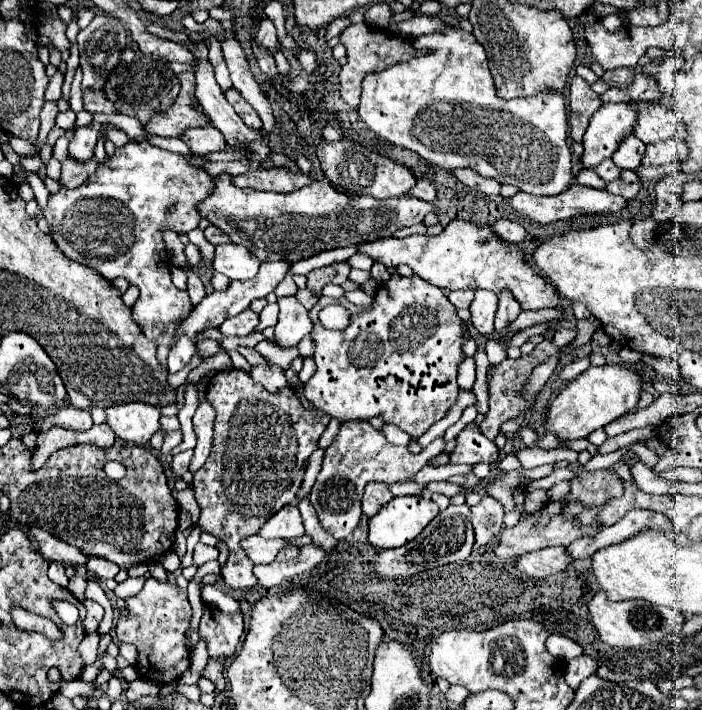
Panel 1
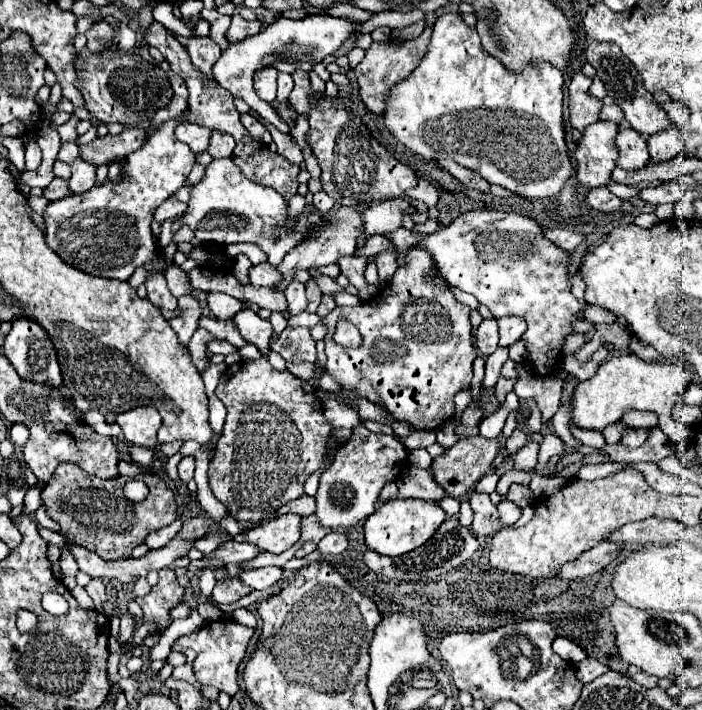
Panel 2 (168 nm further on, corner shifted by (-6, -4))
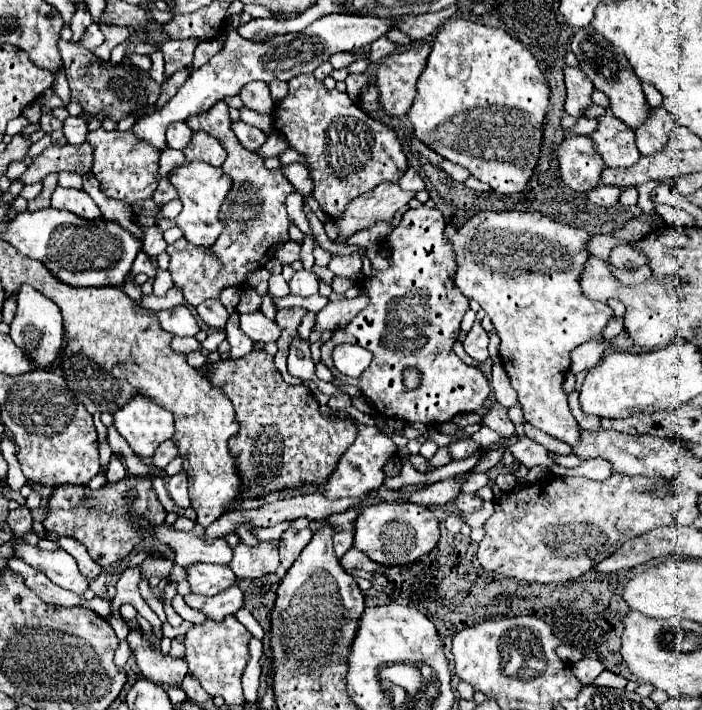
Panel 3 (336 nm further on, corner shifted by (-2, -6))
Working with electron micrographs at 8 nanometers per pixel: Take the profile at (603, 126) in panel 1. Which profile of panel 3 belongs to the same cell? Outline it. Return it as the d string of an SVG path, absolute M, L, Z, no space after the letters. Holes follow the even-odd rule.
M570 136L556 148L558 158L558 170L562 182L576 190L576 192L590 192L600 182L600 170L604 170L602 158L598 158L598 152L594 150L594 142L590 142L590 136Z

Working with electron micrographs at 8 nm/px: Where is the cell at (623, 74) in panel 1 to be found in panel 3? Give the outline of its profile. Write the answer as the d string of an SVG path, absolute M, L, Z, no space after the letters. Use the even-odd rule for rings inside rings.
M590 26L574 32L574 36L570 38L570 48L576 54L576 60L578 60L580 68L584 70L584 74L588 74L590 80L594 82L596 90L604 92L610 98L614 116L620 118L630 128L638 126L638 122L642 122L642 118L646 118L648 104L646 104L638 76L634 74L634 70L630 70L630 64L626 62L626 54L622 54L622 50L618 50L618 46L612 46L602 34L598 34Z

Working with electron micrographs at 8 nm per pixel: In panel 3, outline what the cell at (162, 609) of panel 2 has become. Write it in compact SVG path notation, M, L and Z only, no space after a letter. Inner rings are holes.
M148 556L148 558L142 562L142 566L140 566L141 577L147 580L151 577L168 580L168 574L170 574L172 564L174 564L174 562L172 562L170 558L156 558L156 556Z

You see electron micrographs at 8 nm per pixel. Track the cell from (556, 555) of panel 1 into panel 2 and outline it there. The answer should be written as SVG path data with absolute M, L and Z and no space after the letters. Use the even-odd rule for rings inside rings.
M602 542L596 548L582 552L578 558L562 564L556 572L556 578L584 578L588 574L594 574L608 566L620 552L622 548L614 548L614 544Z

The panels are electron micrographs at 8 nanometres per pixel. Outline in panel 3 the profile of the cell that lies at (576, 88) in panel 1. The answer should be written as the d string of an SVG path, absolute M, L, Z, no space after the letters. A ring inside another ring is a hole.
M566 66L564 68L564 82L566 82L566 106L564 110L576 118L580 118L582 110L592 104L590 96L594 90L594 84L578 66Z

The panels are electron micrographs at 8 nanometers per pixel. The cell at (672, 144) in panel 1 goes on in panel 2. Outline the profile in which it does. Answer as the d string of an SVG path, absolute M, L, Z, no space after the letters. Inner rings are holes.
M674 124L670 128L666 128L664 132L650 136L646 142L648 142L648 152L650 152L652 164L668 162L668 160L676 158L684 148L682 138L680 138L680 130Z

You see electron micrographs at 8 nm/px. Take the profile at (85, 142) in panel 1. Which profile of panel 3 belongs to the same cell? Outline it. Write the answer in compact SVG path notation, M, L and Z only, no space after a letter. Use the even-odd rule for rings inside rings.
M58 186L56 192L52 192L50 206L58 208L58 210L68 210L80 218L86 218L86 220L100 220L102 218L102 212L94 204L94 200L86 192L74 190L74 188L60 188Z

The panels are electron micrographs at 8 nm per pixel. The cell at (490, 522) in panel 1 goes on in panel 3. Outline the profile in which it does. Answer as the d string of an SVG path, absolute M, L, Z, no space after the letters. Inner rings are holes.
M458 494L458 496L454 498L454 504L456 504L456 508L462 510L462 512L472 512L472 510L476 510L476 508L480 506L480 502L478 502L472 494Z

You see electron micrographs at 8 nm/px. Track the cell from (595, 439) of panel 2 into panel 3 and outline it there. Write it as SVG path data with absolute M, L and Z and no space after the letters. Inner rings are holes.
M480 212L476 214L474 218L470 218L458 232L454 238L450 238L450 244L452 248L456 250L456 262L458 262L458 272L456 272L456 284L458 288L462 290L462 294L470 300L476 300L482 310L488 314L488 318L492 320L498 336L500 336L500 360L502 360L502 366L510 378L510 384L512 388L518 392L518 400L520 400L520 406L522 406L522 412L524 412L524 418L540 428L542 432L558 438L558 440L564 440L564 442L578 442L578 422L574 420L570 408L568 408L568 394L562 390L562 382L566 378L566 372L570 368L570 352L584 344L584 342L590 342L594 338L600 338L602 336L602 330L606 328L608 320L612 318L612 308L604 302L598 302L598 300L590 300L582 294L582 288L580 288L580 278L582 278L582 272L584 272L584 266L586 266L586 260L592 256L588 252L588 242L590 242L590 234L586 230L578 230L578 228L572 228L572 226L564 226L564 224L558 224L538 212Z

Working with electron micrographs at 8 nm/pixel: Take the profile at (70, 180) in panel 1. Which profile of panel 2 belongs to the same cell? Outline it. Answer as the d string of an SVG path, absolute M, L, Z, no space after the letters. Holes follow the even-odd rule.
M54 178L50 186L44 188L44 198L48 200L60 200L60 198L66 198L70 196L70 188L68 188L68 180L62 180L62 178Z

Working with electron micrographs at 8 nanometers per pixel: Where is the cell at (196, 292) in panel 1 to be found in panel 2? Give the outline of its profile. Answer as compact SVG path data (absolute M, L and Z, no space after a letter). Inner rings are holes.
M172 264L172 266L166 268L166 280L168 280L170 292L172 292L176 298L180 298L182 294L190 294L190 296L192 296L188 272L182 270L178 264Z

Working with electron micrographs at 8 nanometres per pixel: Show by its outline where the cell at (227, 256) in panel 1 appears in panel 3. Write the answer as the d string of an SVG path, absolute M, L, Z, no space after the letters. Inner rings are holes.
M272 274L270 276L270 296L274 298L284 298L288 296L290 290L288 290L288 282L282 278L282 274Z

